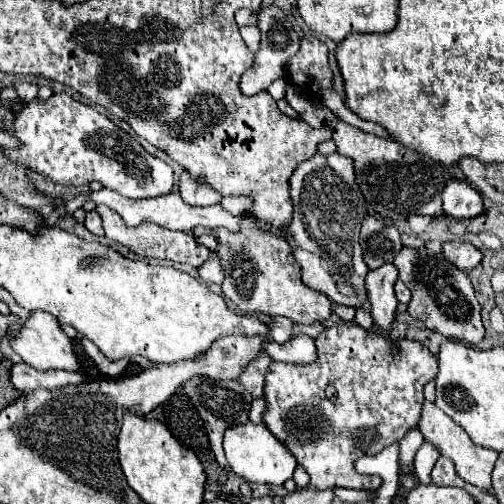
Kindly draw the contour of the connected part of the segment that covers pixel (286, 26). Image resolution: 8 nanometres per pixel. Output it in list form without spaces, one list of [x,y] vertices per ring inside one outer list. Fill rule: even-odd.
[[[269,5],[265,9],[259,11],[257,15],[257,27],[261,31],[261,47],[259,51],[255,53],[255,63],[251,69],[247,69],[241,77],[241,91],[245,95],[253,95],[253,93],[259,93],[263,89],[267,89],[275,79],[279,77],[285,77],[285,65],[287,65],[287,59],[293,57],[297,51],[299,51],[299,37],[297,33],[293,31],[291,27],[291,21],[289,17],[285,15],[285,11],[277,5]]]

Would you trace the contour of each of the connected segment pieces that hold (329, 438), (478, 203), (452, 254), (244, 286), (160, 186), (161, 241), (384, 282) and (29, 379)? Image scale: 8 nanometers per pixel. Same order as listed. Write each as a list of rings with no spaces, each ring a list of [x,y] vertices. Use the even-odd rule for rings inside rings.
[[[345,323],[333,325],[323,333],[319,333],[315,345],[319,357],[313,365],[289,365],[277,361],[271,363],[265,375],[263,397],[267,409],[263,413],[263,423],[293,453],[297,463],[311,477],[313,487],[317,489],[345,487],[345,489],[375,491],[381,487],[381,477],[359,475],[355,471],[355,461],[363,455],[377,455],[381,453],[381,449],[389,447],[391,441],[397,441],[397,425],[409,425],[421,421],[423,385],[435,379],[437,359],[419,341],[409,341],[409,339],[395,341],[391,337],[385,337],[383,333],[365,331],[363,327],[349,327]],[[327,385],[333,385],[337,389],[335,401],[329,401],[325,397]]]
[[[451,179],[443,193],[443,211],[449,217],[465,219],[465,217],[477,217],[481,215],[483,201],[481,195],[465,181]]]
[[[443,243],[443,257],[449,259],[457,269],[461,271],[471,271],[481,263],[481,251],[475,249],[471,243]]]
[[[243,219],[239,231],[229,231],[217,227],[211,231],[217,237],[217,249],[213,255],[223,267],[223,295],[241,313],[265,313],[265,315],[285,315],[293,323],[313,325],[317,321],[327,321],[331,315],[331,301],[321,291],[313,291],[301,281],[301,269],[293,257],[293,249],[285,239],[275,233],[265,233],[251,219]]]
[[[65,91],[61,93],[53,93],[49,99],[41,101],[39,97],[31,99],[29,103],[23,103],[19,107],[19,111],[15,113],[13,119],[13,137],[21,143],[17,149],[9,149],[9,147],[1,147],[3,155],[15,163],[17,167],[25,167],[31,169],[59,185],[67,185],[67,187],[83,187],[89,185],[91,181],[99,181],[103,187],[117,191],[119,195],[127,197],[127,199],[147,199],[147,197],[159,197],[171,191],[173,187],[173,169],[149,155],[129,133],[125,133],[123,129],[119,129],[107,115],[101,115],[99,111],[95,111],[91,105],[85,105],[81,101],[75,101],[71,95],[67,95]]]
[[[97,207],[97,211],[101,213],[101,219],[103,219],[105,237],[109,241],[117,241],[117,243],[129,247],[139,257],[147,257],[147,259],[169,259],[169,261],[177,261],[177,263],[187,263],[191,267],[201,267],[209,259],[211,251],[207,247],[195,243],[195,237],[189,235],[189,233],[169,231],[169,229],[153,225],[153,223],[141,223],[137,227],[127,227],[125,221],[121,221],[121,217],[117,213],[113,213],[109,207]]]
[[[385,263],[379,269],[369,271],[365,279],[367,299],[371,303],[371,317],[383,329],[389,329],[395,319],[397,297],[395,297],[393,287],[395,287],[397,277],[399,277],[397,267],[391,263]]]
[[[17,363],[11,367],[11,381],[17,391],[29,393],[33,389],[55,389],[69,383],[77,385],[85,381],[85,375],[77,371],[37,371],[27,363]]]

